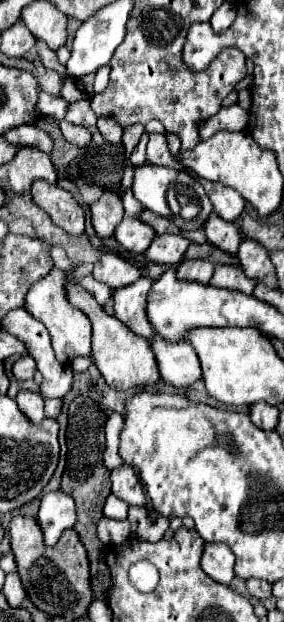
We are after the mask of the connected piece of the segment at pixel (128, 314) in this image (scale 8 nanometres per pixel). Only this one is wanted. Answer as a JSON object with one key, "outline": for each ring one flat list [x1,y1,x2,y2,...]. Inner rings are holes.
{"outline":[[140,276,134,284,124,286,114,290,114,316,122,320,134,334,150,340,156,332,152,332,152,324,148,324,146,316,146,302,148,302,148,292,152,288,150,278]]}

